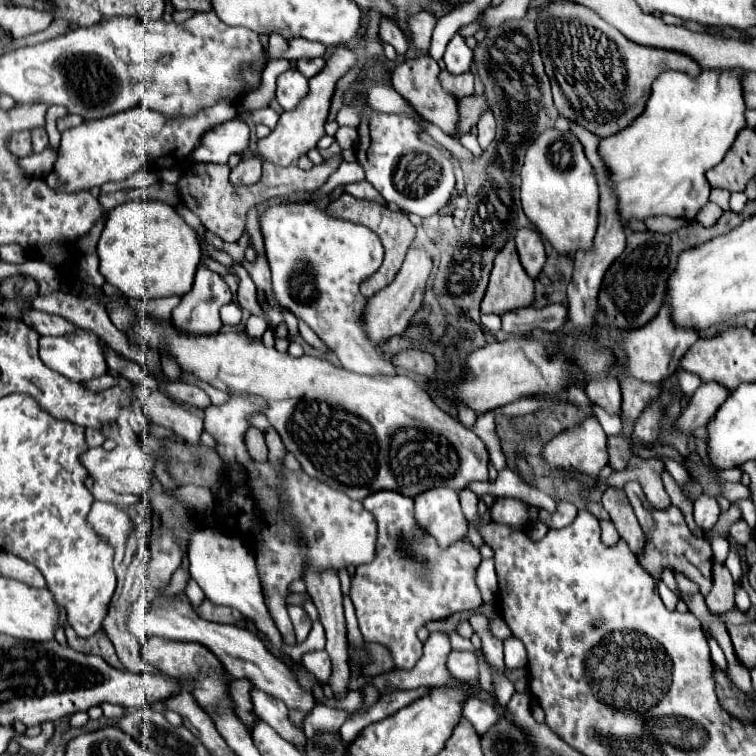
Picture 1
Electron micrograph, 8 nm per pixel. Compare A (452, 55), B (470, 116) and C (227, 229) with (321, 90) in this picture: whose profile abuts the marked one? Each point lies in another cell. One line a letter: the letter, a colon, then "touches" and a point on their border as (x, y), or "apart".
A: apart
B: apart
C: touches (278, 164)

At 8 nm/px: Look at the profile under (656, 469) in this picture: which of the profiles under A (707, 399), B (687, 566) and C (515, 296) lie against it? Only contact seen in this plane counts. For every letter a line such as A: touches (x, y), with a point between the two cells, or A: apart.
A: apart
B: touches (640, 486)
C: apart

